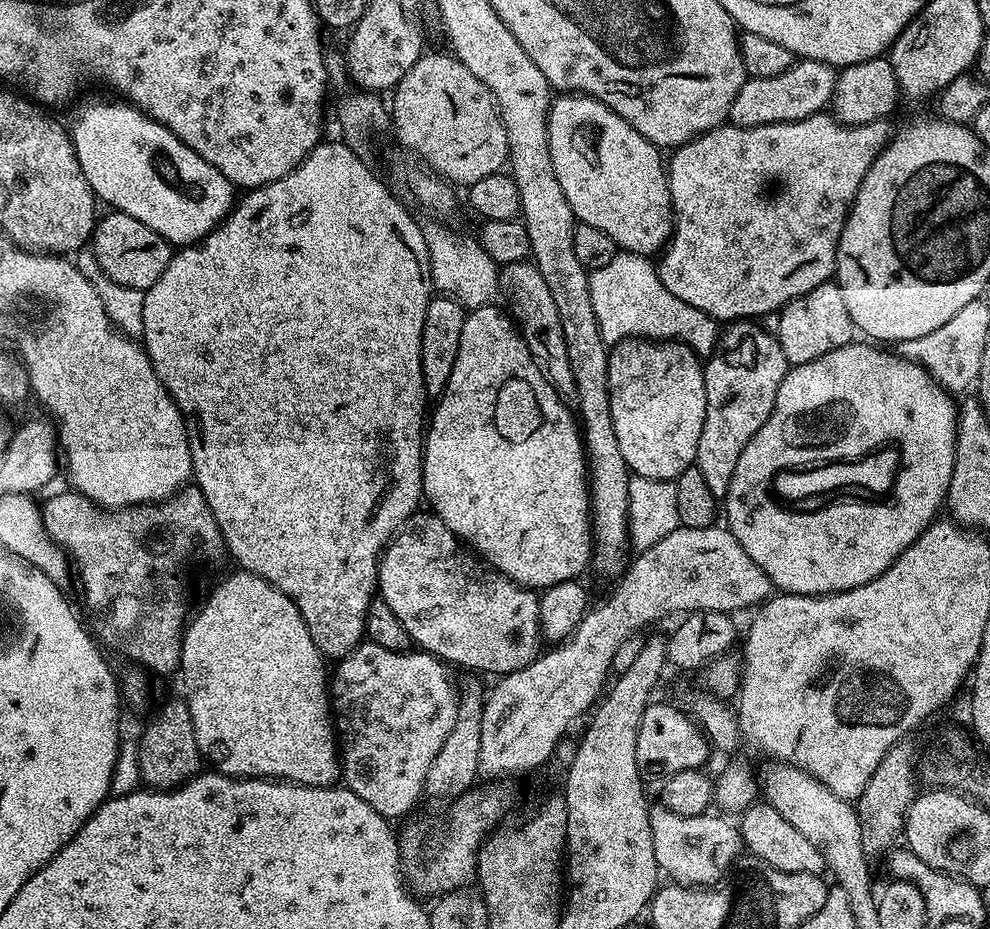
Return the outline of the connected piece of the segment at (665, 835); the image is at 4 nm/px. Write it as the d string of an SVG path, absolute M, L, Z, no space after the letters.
M661 803L649 807L651 838L657 867L669 875L673 883L684 887L712 886L721 881L735 860L741 855L739 827L728 822L723 815L714 816L712 812L702 815L686 816L674 814Z

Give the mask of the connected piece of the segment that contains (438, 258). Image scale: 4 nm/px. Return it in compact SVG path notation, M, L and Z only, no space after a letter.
M432 223L436 224L424 228L424 237L430 254L433 287L441 293L454 296L470 310L493 305L500 296L499 265L486 254L484 248L479 246L470 248L452 231L438 225L441 223Z

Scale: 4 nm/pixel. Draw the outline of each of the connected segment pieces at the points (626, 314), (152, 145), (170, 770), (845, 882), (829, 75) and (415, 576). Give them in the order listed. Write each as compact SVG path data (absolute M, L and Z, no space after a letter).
M617 251L616 257L602 270L589 273L590 302L594 306L594 318L600 323L604 343L615 346L621 340L678 340L690 346L697 356L707 358L716 351L718 324L712 317L674 298L666 286L662 286L657 265L649 257L633 252Z
M96 100L93 104L86 105L85 108L80 108L73 114L72 124L70 123L70 135L74 150L78 154L78 166L82 166L82 174L86 174L86 182L90 182L92 193L95 194L97 201L104 203L105 200L109 204L107 206L109 209L130 214L130 218L138 218L138 222L142 222L142 226L150 226L150 230L162 234L162 238L166 238L173 246L187 246L203 240L232 211L238 200L237 189L222 173L214 170L214 166L210 166L210 162L206 162L206 158L198 158L198 154L194 154L194 150L190 150L190 146L186 146L186 142L179 140L166 126L162 126L154 118L150 118L135 104L116 100Z
M177 698L166 701L157 710L156 717L145 726L138 739L138 766L141 781L160 790L182 785L201 771L202 757L198 742L194 742L194 722L190 722L187 700Z
M769 761L760 772L760 790L765 800L778 814L793 823L824 858L827 871L832 872L837 887L846 891L850 910L876 908L875 891L868 872L868 857L863 852L860 822L855 807L847 800L838 798L833 791L801 768L784 761Z
M800 58L790 66L790 70L786 70L774 78L745 79L742 90L738 90L738 98L734 98L734 102L730 106L728 120L740 128L749 128L750 126L770 126L782 122L798 122L802 118L810 118L815 112L825 111L831 105L837 75L837 69L826 62Z
M417 510L413 512L412 517L388 541L387 548L384 549L380 556L380 567L376 570L376 583L378 585L379 599L384 600L386 606L390 606L390 610L394 610L394 614L398 617L398 622L402 622L402 626L406 626L406 634L409 641L417 649L428 652L431 656L437 656L439 660L444 661L449 666L457 664L458 667L469 668L472 672L493 672L493 677L499 678L510 674L514 670L522 670L522 666L534 662L536 657L541 655L540 596L533 589L515 584L511 578L504 576L496 571L495 568L485 564L479 555L473 554L465 547L459 536L455 536L448 529L446 522L442 522L442 518L438 518L431 511Z

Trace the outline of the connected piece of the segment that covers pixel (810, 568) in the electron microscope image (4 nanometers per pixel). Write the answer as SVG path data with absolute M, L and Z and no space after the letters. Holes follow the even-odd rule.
M853 342L842 346L838 350L832 350L830 354L822 354L822 358L814 358L814 362L791 365L782 378L782 386L778 386L778 398L774 398L774 410L770 410L770 418L746 442L746 450L742 450L742 458L738 458L738 466L734 466L734 478L730 478L730 490L722 498L722 512L728 515L726 527L729 532L738 538L742 550L754 558L757 566L770 578L773 589L784 594L798 594L799 596L829 596L831 592L845 592L854 590L858 586L866 586L878 574L882 574L892 565L900 555L917 540L923 532L932 525L933 520L941 515L948 498L950 478L954 474L954 458L956 457L956 421L958 419L957 401L940 387L940 383L915 360L906 360L895 351L883 352L883 347L872 342ZM897 444L900 447L900 469L892 480L885 496L880 496L876 488L867 488L860 484L856 488L856 472L852 467L856 460L864 468L872 464L868 455L879 448L892 448Z

